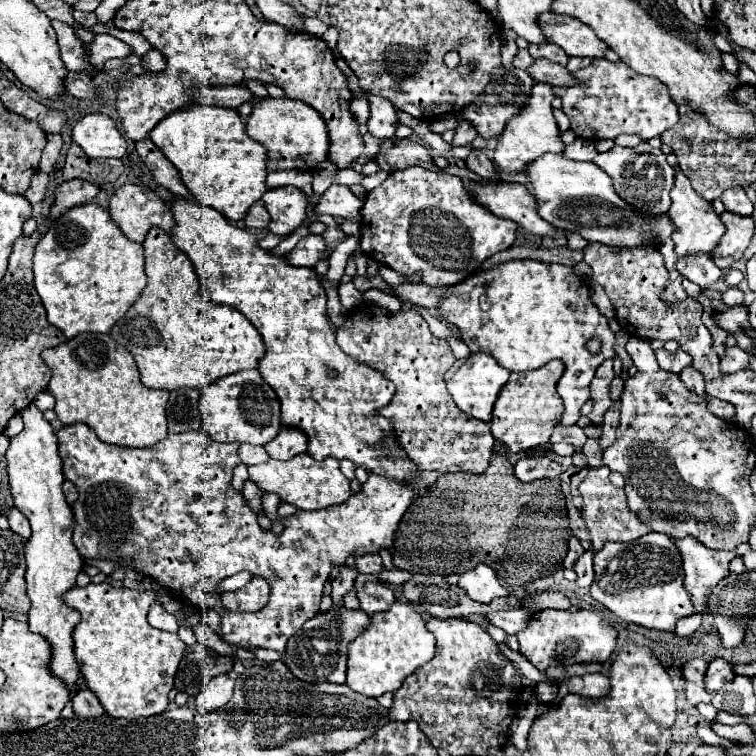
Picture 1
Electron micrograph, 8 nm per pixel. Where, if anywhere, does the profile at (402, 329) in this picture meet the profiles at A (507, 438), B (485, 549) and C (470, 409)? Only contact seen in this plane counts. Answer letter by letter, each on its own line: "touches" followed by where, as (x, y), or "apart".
A: touches (492, 433)
B: touches (469, 471)
C: touches (461, 409)

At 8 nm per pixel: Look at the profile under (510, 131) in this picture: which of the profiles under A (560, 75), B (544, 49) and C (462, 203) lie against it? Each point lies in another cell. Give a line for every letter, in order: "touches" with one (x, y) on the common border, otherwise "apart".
A: touches (544, 82)
B: apart
C: apart

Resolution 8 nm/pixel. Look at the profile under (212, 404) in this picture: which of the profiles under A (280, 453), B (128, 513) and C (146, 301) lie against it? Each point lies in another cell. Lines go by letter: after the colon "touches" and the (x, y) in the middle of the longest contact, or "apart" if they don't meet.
A: touches (274, 437)
B: touches (228, 442)
C: touches (228, 376)

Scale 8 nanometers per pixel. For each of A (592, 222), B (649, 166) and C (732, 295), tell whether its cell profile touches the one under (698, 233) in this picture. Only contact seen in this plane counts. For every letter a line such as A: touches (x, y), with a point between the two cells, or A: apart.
A: touches (672, 225)
B: touches (669, 192)
C: apart

